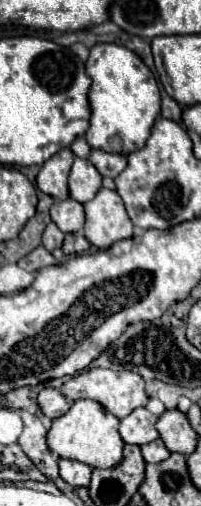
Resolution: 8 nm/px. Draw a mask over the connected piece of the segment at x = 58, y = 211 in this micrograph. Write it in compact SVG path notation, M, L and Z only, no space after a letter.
M75 199L57 201L51 207L51 219L55 221L55 225L63 233L83 231L83 225L85 225L85 209L83 209L83 203L75 201Z

